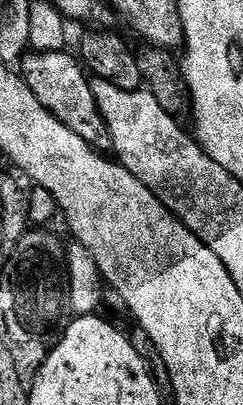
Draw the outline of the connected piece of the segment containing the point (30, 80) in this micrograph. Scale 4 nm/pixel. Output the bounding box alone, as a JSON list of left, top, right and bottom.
[19,50,113,151]

